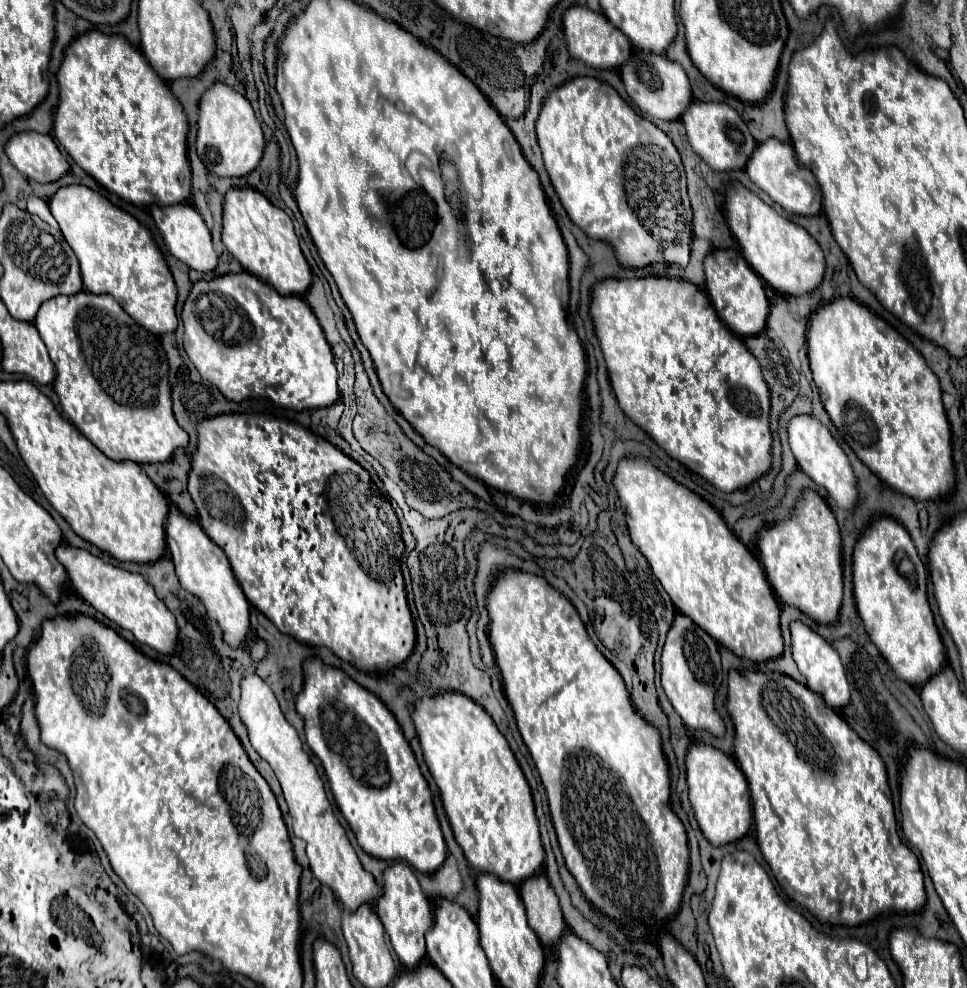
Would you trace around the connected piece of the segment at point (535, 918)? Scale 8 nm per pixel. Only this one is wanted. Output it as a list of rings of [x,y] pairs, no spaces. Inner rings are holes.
[[[544,875],[530,877],[522,883],[520,897],[528,913],[528,923],[536,931],[538,939],[546,945],[556,945],[566,931],[566,925],[556,901],[556,893],[552,893],[552,885],[548,885],[548,879]]]

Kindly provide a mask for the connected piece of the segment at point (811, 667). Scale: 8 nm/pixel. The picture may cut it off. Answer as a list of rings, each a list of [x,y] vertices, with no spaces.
[[[794,621],[790,625],[790,635],[792,635],[792,657],[794,657],[800,673],[804,675],[808,689],[812,689],[814,693],[820,693],[824,697],[824,701],[828,703],[828,707],[832,707],[832,709],[846,707],[850,701],[850,689],[848,689],[844,665],[842,665],[836,649],[800,621]]]

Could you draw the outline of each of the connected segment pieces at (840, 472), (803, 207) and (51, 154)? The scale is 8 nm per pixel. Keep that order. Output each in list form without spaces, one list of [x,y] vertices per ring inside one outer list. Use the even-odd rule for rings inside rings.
[[[796,415],[788,423],[788,443],[796,457],[798,467],[820,487],[828,491],[828,495],[836,501],[836,505],[850,509],[856,501],[856,477],[850,467],[850,461],[830,431],[812,415]]]
[[[768,139],[756,147],[756,153],[748,159],[746,173],[774,203],[784,207],[788,213],[796,215],[818,215],[822,209],[820,187],[816,185],[814,175],[808,169],[802,169],[796,163],[796,155],[790,143],[780,143],[776,139]]]
[[[22,131],[12,135],[4,149],[10,163],[32,181],[52,183],[68,171],[68,161],[50,135]]]

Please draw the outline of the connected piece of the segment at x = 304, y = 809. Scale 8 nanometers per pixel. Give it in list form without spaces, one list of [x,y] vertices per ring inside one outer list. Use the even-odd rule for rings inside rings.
[[[256,673],[244,677],[240,683],[240,689],[242,689],[242,699],[238,705],[240,719],[246,725],[254,751],[272,767],[272,771],[276,773],[282,785],[284,799],[288,803],[292,825],[294,825],[294,835],[304,839],[308,845],[306,853],[308,853],[310,869],[314,877],[320,883],[328,885],[336,893],[336,897],[342,901],[342,905],[350,911],[356,911],[362,903],[372,903],[374,899],[378,899],[380,887],[376,885],[372,875],[362,869],[342,825],[332,813],[332,807],[330,807],[330,801],[326,799],[326,791],[318,777],[318,771],[314,769],[308,755],[304,753],[302,741],[296,729],[284,719],[274,693]],[[322,805],[326,805],[324,813],[320,813]]]

